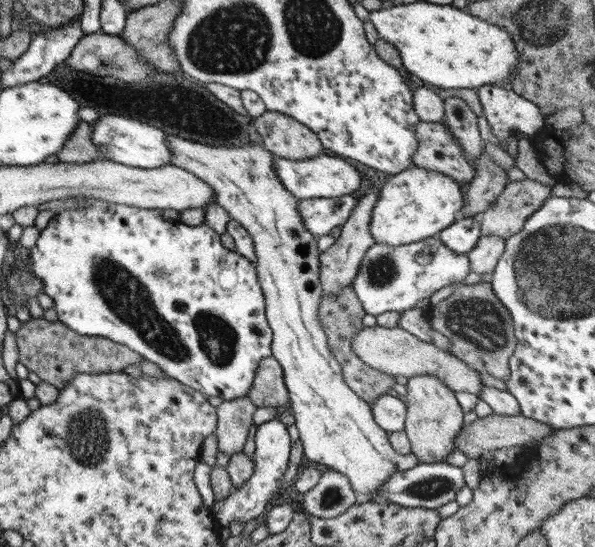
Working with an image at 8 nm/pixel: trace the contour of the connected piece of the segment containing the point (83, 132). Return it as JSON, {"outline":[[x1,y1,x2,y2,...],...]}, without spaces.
{"outline":[[80,121,77,129,71,132,64,146,57,152,58,160,65,163,85,163,100,158,97,144,91,141,93,126]]}

